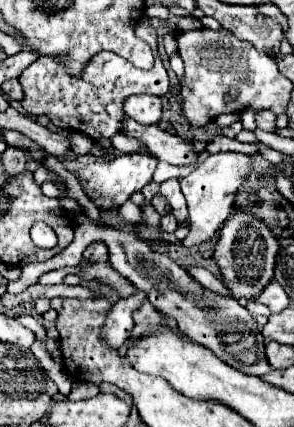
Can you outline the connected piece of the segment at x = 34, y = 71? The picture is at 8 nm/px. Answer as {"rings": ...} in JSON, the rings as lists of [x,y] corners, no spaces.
{"rings":[[[148,22],[140,24],[140,38],[150,44],[156,60],[150,70],[140,70],[114,52],[100,52],[92,56],[92,60],[88,60],[80,78],[76,78],[66,73],[64,64],[56,56],[40,56],[18,76],[24,90],[22,108],[26,110],[26,114],[48,114],[56,128],[82,132],[102,150],[112,148],[110,138],[122,132],[120,120],[124,118],[124,100],[132,94],[164,96],[170,86],[166,68],[162,66],[156,50],[156,32]]]}

